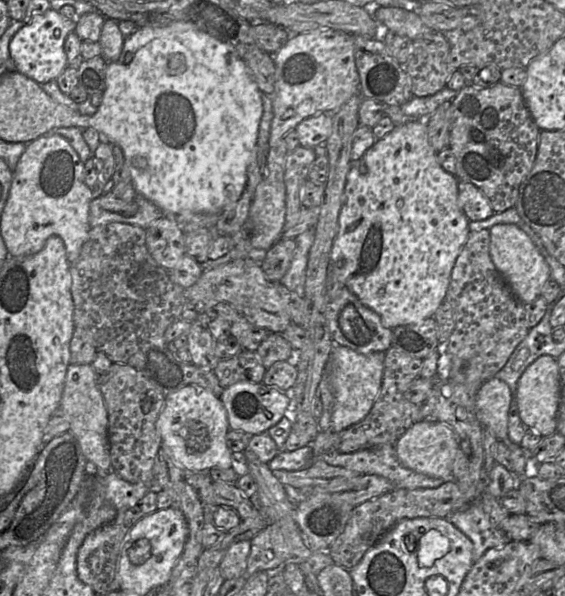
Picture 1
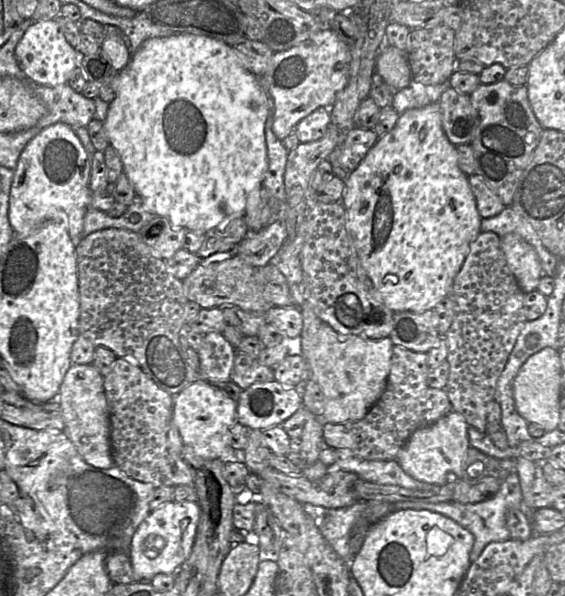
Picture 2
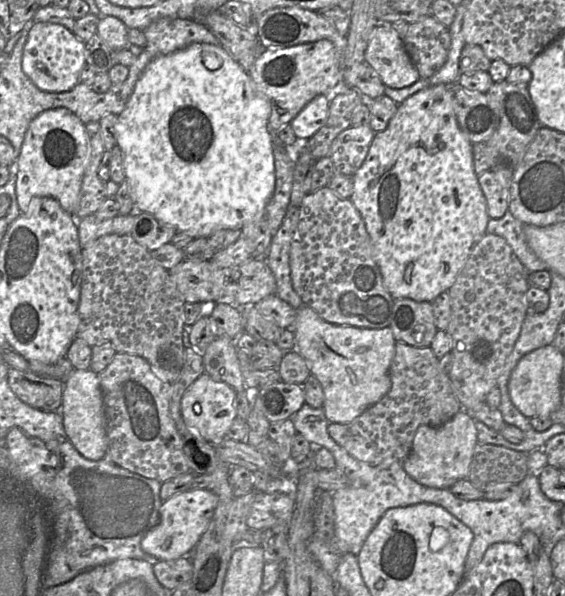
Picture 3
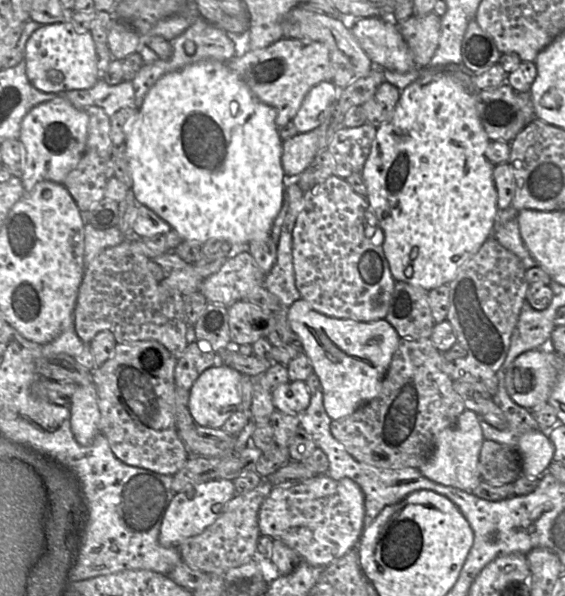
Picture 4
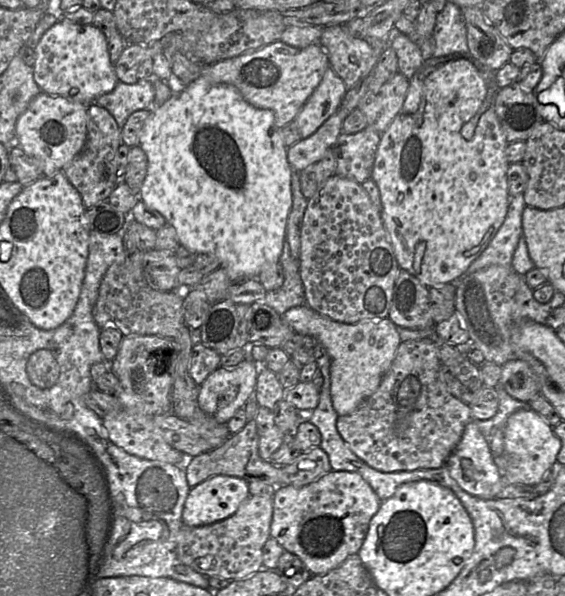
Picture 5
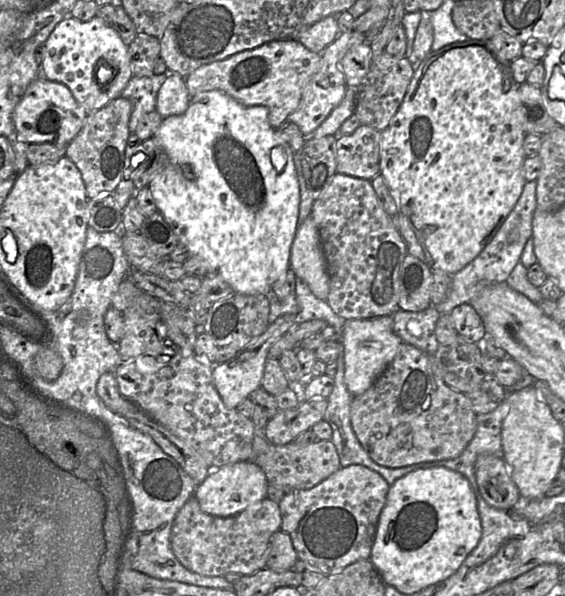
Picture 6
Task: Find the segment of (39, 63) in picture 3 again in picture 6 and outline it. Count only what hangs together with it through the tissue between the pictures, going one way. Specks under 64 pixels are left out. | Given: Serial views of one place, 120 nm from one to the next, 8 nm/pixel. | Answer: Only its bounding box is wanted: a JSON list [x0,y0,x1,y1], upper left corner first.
[41,16,133,114]

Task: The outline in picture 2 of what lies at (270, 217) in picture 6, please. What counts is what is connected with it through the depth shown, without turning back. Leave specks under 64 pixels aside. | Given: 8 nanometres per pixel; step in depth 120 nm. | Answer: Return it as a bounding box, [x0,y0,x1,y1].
[104,34,268,234]

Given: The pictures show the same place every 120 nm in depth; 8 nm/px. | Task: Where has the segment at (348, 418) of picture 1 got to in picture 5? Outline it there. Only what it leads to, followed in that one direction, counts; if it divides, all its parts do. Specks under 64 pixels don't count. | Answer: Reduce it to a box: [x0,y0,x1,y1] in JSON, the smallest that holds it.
[282,304,402,416]

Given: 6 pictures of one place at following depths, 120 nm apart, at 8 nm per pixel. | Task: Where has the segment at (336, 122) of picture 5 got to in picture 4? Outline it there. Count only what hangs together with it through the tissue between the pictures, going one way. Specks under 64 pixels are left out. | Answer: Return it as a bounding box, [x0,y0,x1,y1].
[281,129,319,179]

